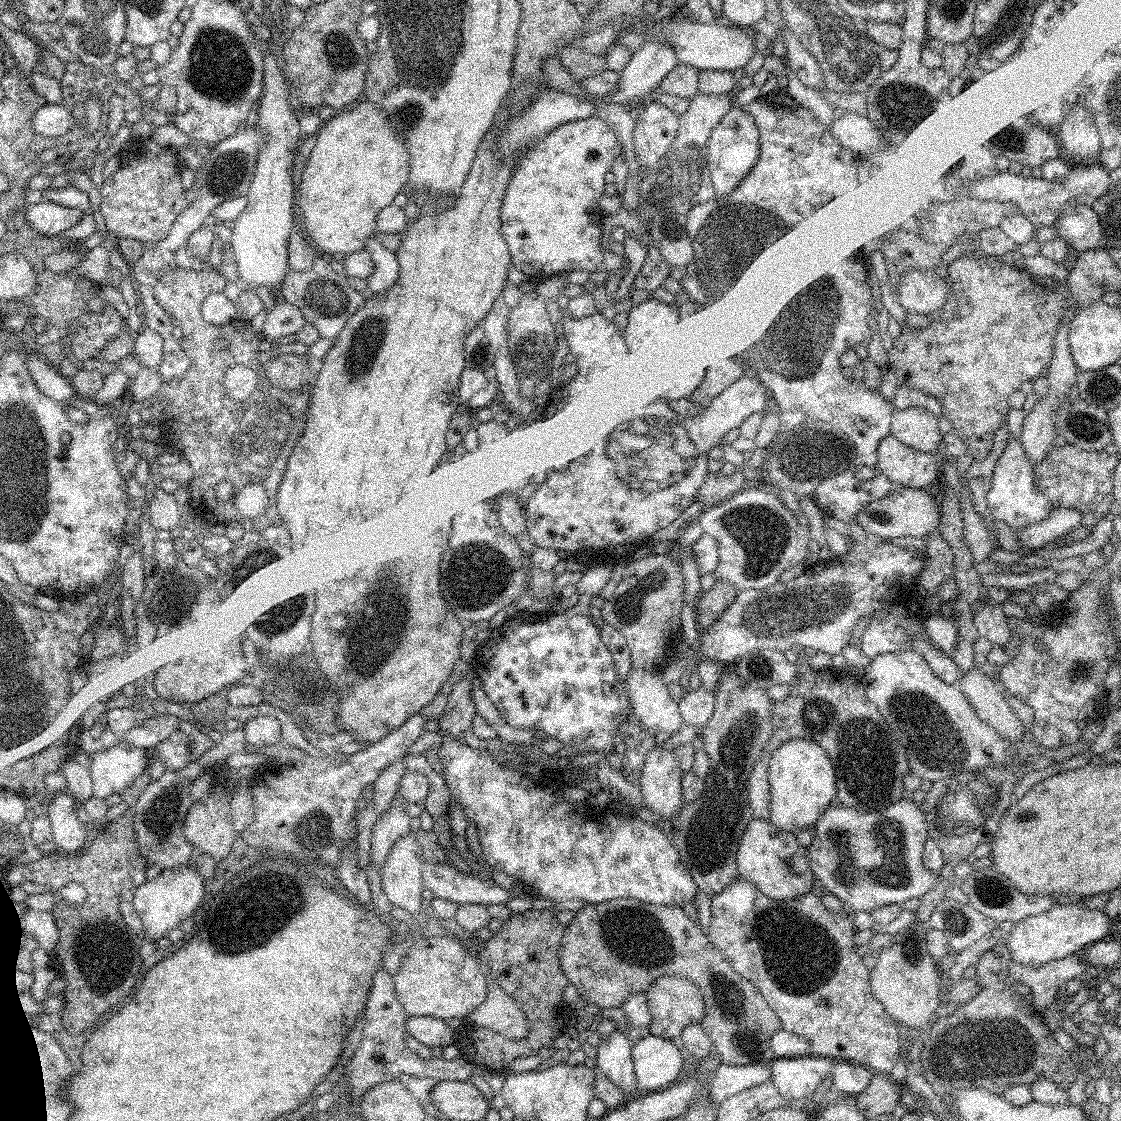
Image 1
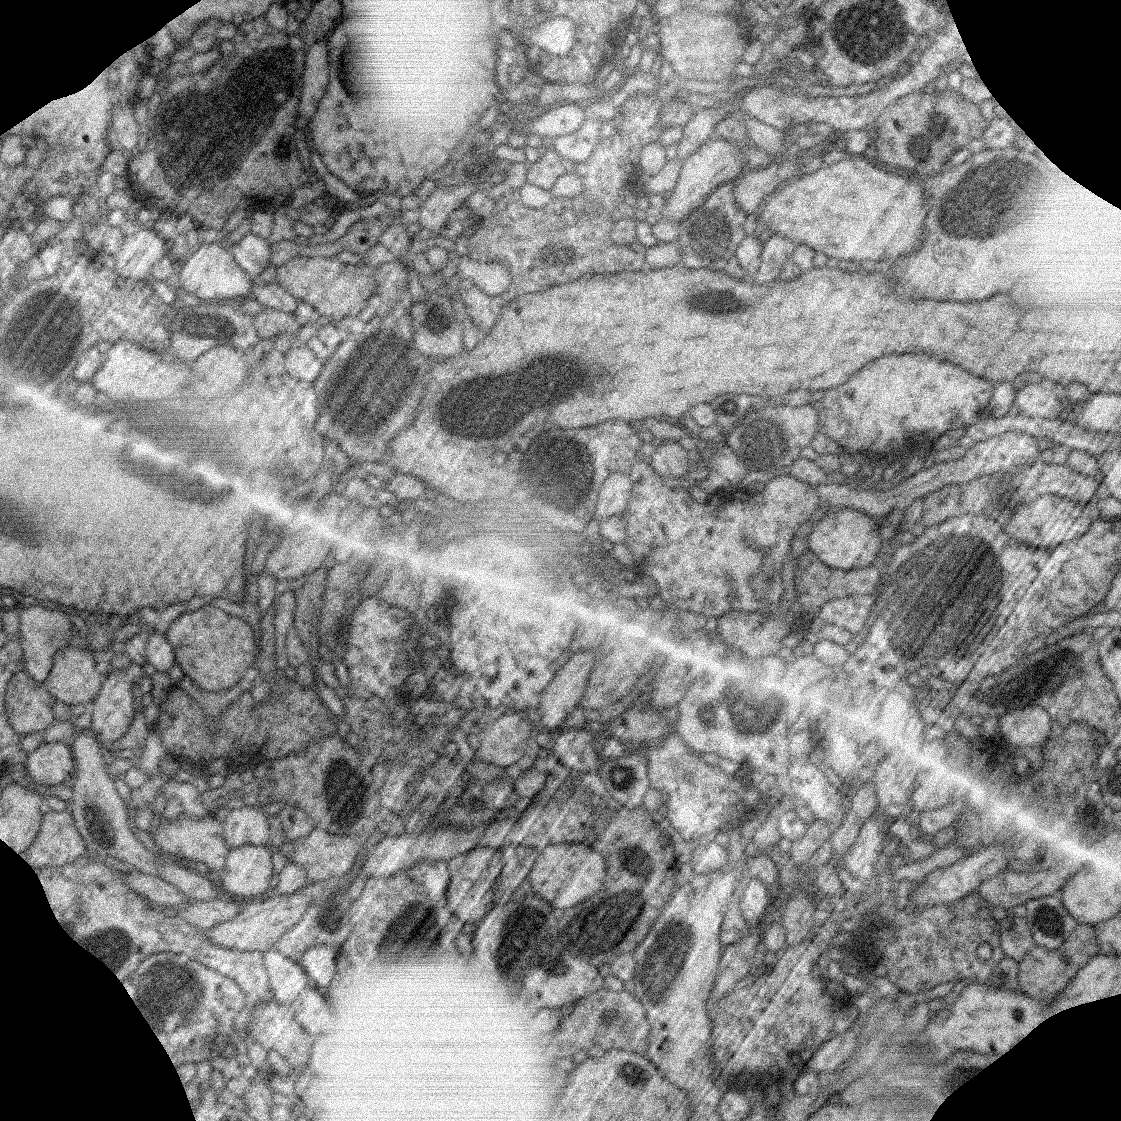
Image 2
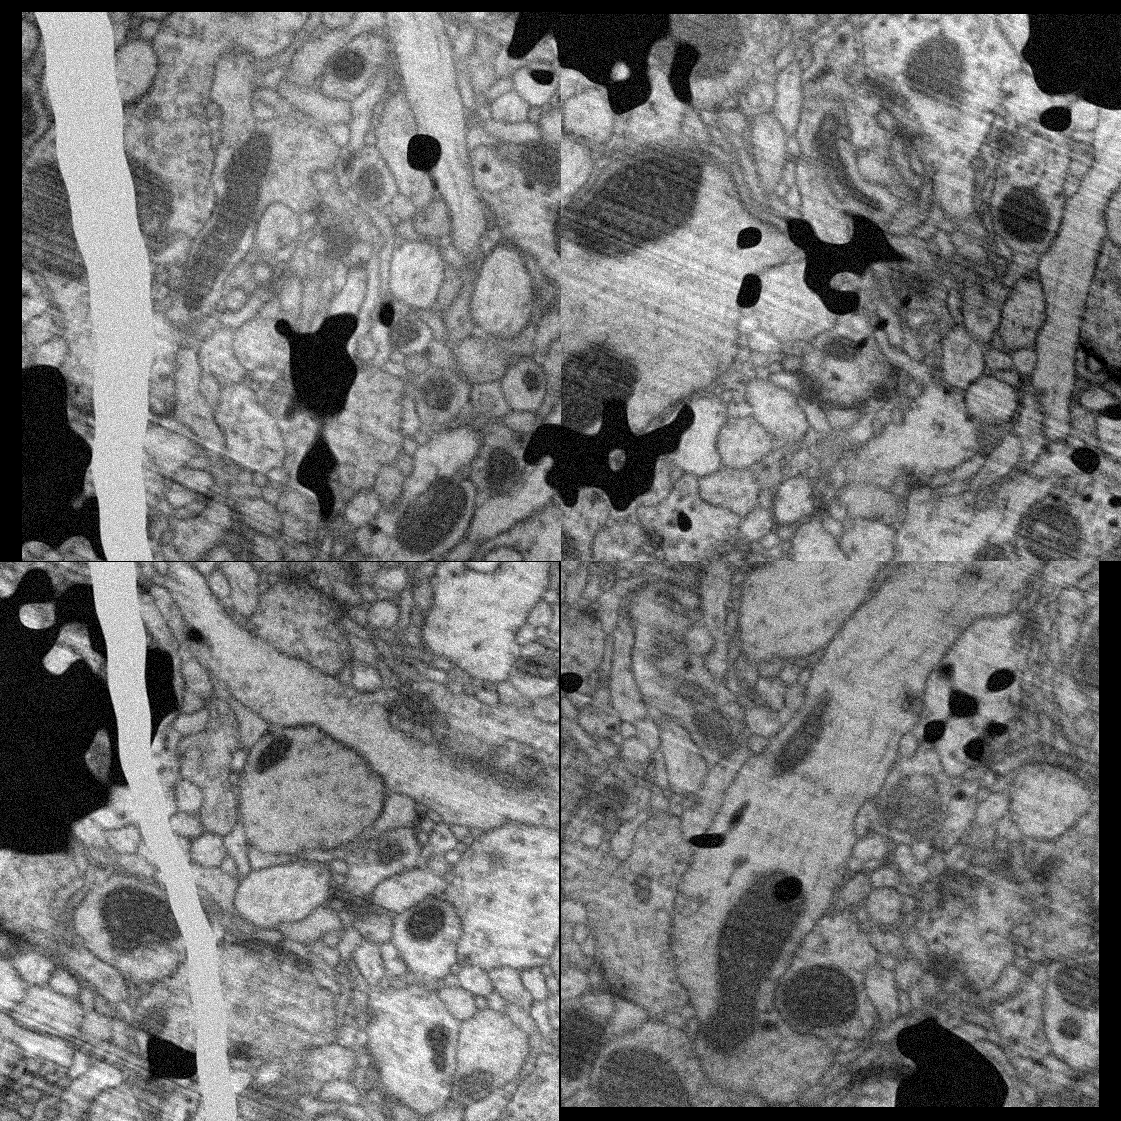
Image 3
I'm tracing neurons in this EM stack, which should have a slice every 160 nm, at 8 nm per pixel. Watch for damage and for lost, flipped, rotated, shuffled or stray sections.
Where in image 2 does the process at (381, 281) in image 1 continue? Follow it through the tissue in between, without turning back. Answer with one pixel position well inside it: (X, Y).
(776, 249)

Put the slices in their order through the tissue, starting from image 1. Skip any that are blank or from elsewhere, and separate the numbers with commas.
1, 2, 3

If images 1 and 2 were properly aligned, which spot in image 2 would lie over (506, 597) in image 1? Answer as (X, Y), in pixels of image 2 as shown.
(551, 515)

